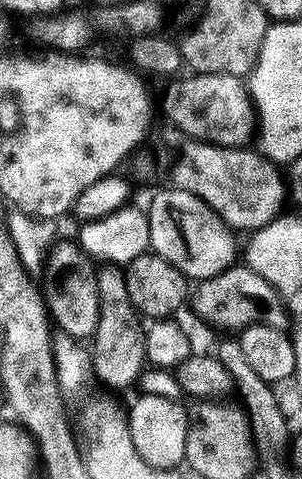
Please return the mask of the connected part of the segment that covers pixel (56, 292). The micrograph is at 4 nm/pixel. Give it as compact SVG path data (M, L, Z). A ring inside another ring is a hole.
M55 241L50 247L50 252L46 256L46 264L44 267L45 277L50 277L50 283L47 284L46 290L44 286L44 301L47 311L52 319L53 325L59 331L74 339L81 339L81 334L89 335L98 328L98 275L96 266L93 261L84 260L81 246L77 241L62 242Z

